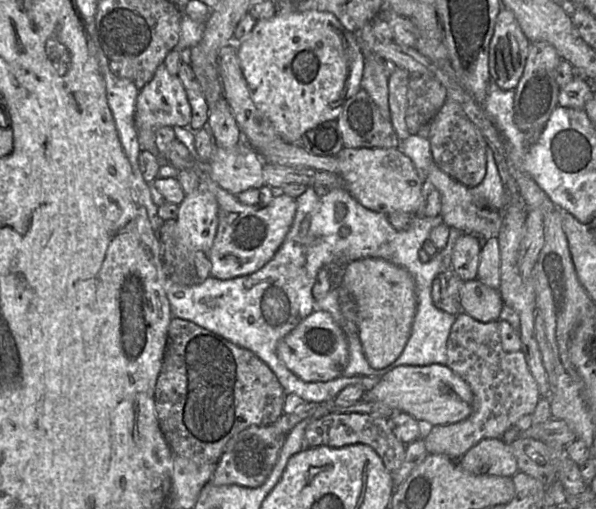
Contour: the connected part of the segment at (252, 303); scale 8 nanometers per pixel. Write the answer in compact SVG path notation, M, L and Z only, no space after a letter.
M308 187L302 195L295 199L297 207L290 230L274 257L261 269L252 274L229 280L209 276L204 282L192 286L178 284L168 278L166 294L173 317L192 321L232 343L252 351L273 371L286 395L295 394L302 398L305 403L331 403L349 385L360 385L368 392L380 379L360 376L346 378L341 376L327 382L304 382L293 374L277 355L278 342L316 310L316 301L312 295L312 288L320 269L329 266L346 266L339 262L340 255L346 252L346 249L342 249L342 239L344 238L342 230L345 225L341 226L341 223L346 218L346 211L342 211L344 205L338 204L337 201L321 202L320 196L312 187Z

